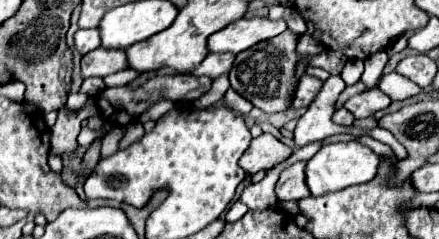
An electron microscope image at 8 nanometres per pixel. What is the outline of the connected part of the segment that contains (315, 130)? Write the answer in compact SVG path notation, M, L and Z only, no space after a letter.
M330 76L328 80L324 80L320 92L308 106L306 114L298 120L298 126L294 130L296 146L306 146L310 142L324 140L338 132L350 132L350 128L344 128L344 126L338 126L332 122L334 104L344 88L346 88L346 84L342 82L340 76Z

